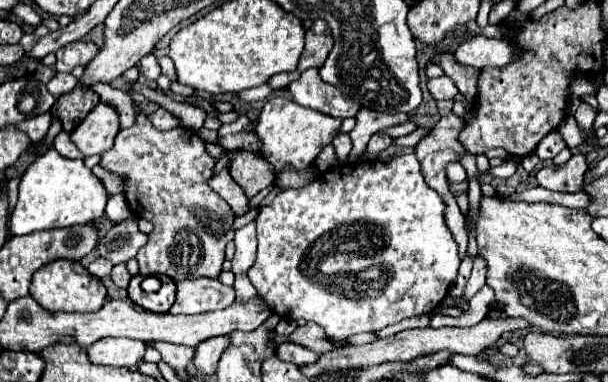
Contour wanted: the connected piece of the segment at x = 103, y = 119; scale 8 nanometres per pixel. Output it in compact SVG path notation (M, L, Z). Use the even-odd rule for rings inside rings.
M99 102L87 118L71 132L71 140L83 152L83 156L103 154L113 146L113 140L119 132L119 114L107 104Z

